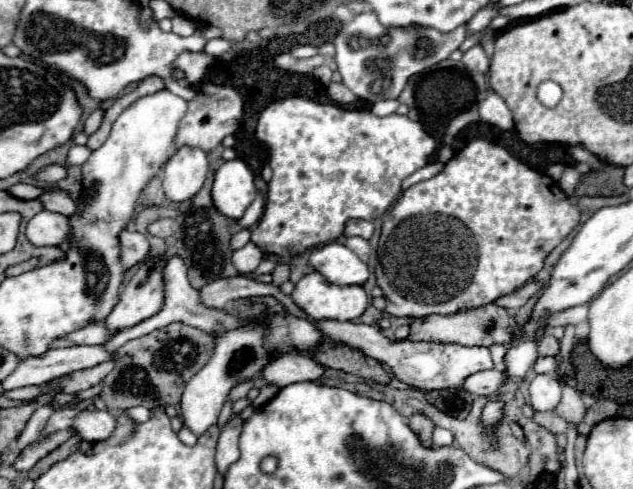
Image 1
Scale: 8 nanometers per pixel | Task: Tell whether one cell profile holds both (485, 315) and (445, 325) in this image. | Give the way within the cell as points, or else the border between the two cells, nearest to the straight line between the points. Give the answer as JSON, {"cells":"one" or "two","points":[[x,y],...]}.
{"cells":"one","points":[[465,321]]}

